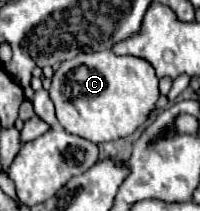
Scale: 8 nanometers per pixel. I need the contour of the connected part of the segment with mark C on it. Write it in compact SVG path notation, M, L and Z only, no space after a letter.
M102 50L92 54L84 52L68 62L62 62L52 76L52 86L48 92L56 108L56 118L64 126L64 130L96 144L118 140L122 136L132 134L138 126L142 126L148 120L148 114L154 110L154 104L160 98L158 78L152 66L148 66L148 62L144 62L142 58L116 56L112 50Z

